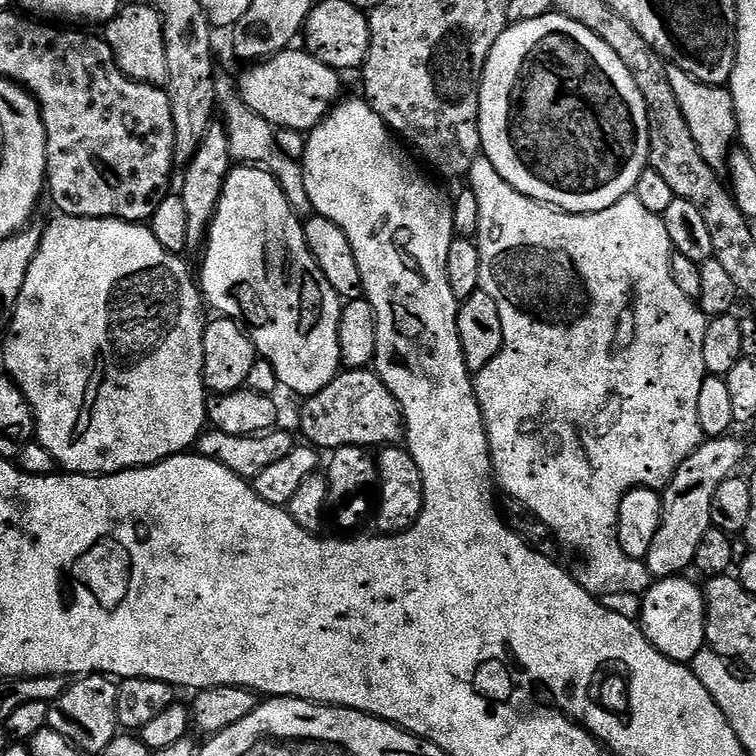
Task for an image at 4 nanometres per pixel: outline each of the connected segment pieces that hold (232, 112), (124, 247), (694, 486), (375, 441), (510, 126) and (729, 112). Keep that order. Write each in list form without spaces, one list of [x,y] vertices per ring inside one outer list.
[[[224,78],[216,81],[216,98],[218,101],[218,112],[222,117],[224,129],[228,132],[230,142],[230,154],[233,161],[243,162],[248,166],[259,166],[266,172],[271,172],[274,179],[282,186],[290,206],[297,216],[304,218],[312,212],[312,203],[306,194],[306,178],[301,161],[297,157],[288,157],[285,150],[278,144],[276,137],[277,129],[266,118],[254,114],[250,106],[240,96],[239,91]]]
[[[85,216],[55,217],[46,224],[44,237],[40,239],[38,254],[30,262],[26,283],[16,303],[16,311],[10,317],[12,333],[4,344],[4,368],[7,375],[26,394],[36,419],[35,439],[55,458],[65,473],[81,476],[98,476],[110,472],[123,472],[126,468],[144,468],[171,456],[189,451],[199,441],[206,428],[209,397],[204,387],[204,325],[206,304],[194,279],[194,272],[183,264],[177,253],[166,250],[158,238],[154,238],[151,227],[140,222],[109,220],[108,218],[86,218]]]
[[[729,434],[705,439],[683,460],[671,482],[663,489],[660,525],[646,557],[653,578],[679,576],[695,565],[698,545],[706,535],[706,530],[713,527],[710,502],[714,502],[714,490],[718,490],[718,486],[722,486],[722,482],[726,482],[726,478],[739,469],[736,467],[744,456],[743,442],[734,437]]]
[[[368,368],[341,371],[321,392],[307,397],[300,412],[300,428],[309,445],[317,450],[335,450],[342,446],[358,446],[369,450],[396,446],[405,439],[404,412],[390,390]]]
[[[553,10],[547,12],[542,18],[533,18],[531,22],[518,22],[509,24],[504,33],[494,42],[490,54],[486,58],[484,73],[480,79],[480,147],[482,154],[490,162],[494,162],[494,170],[514,186],[524,196],[538,200],[562,212],[574,214],[590,214],[598,210],[606,210],[606,206],[614,206],[624,196],[633,195],[636,183],[648,162],[648,115],[646,102],[638,90],[638,82],[626,70],[622,58],[594,34],[594,30],[586,30],[586,26],[578,26],[578,22],[570,22],[570,18],[561,16]]]
[[[668,65],[667,77],[674,89],[674,98],[678,98],[678,107],[682,109],[682,118],[690,126],[690,134],[702,158],[715,172],[723,173],[728,166],[728,159],[738,140],[736,127],[736,100],[727,87],[718,84],[704,84],[686,74],[680,67]]]

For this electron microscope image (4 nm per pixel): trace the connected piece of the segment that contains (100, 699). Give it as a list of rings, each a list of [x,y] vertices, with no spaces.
[[[103,674],[81,676],[69,683],[63,694],[53,700],[48,710],[48,727],[58,730],[85,754],[99,754],[110,746],[118,734],[118,684],[113,677]]]

